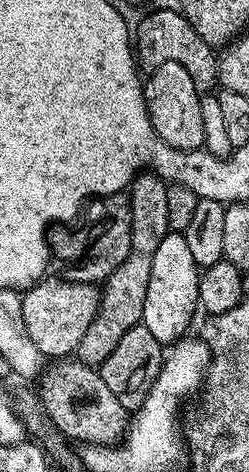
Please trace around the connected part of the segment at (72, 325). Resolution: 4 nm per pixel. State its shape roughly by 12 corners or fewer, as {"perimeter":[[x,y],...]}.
{"perimeter":[[45,278],[21,295],[46,358],[75,353],[101,289]]}

